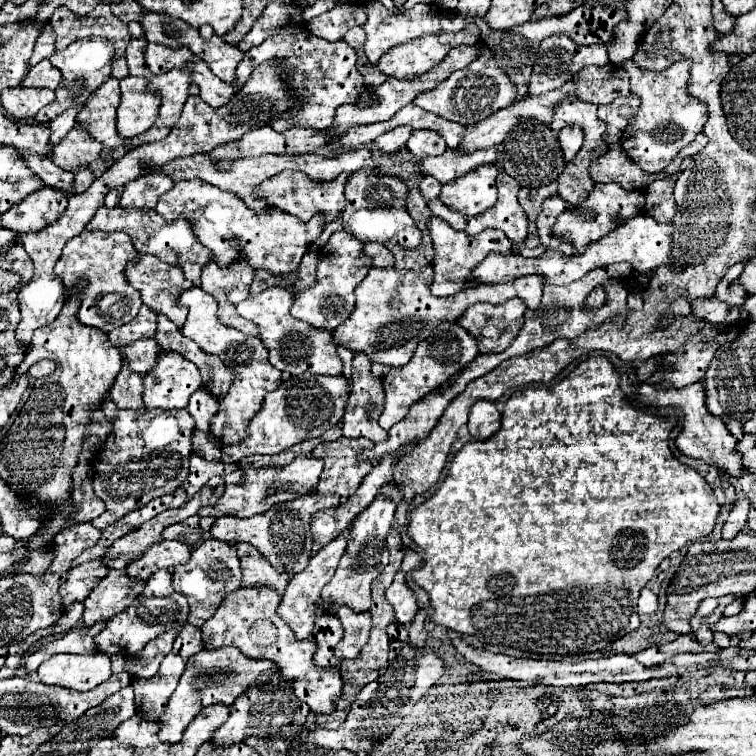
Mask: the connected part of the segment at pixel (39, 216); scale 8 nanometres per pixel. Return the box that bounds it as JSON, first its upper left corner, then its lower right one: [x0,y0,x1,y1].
[2,186,68,232]

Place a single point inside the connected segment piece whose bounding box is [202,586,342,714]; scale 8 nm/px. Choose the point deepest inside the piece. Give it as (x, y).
(247, 619)

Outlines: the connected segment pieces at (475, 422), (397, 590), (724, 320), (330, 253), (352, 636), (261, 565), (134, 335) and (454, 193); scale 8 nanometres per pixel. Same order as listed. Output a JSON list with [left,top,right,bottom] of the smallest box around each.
[[468,400,500,440],[386,570,418,624],[694,296,742,324],[290,230,372,332],[336,606,370,658],[236,542,288,592],[108,306,158,348],[438,164,498,214]]

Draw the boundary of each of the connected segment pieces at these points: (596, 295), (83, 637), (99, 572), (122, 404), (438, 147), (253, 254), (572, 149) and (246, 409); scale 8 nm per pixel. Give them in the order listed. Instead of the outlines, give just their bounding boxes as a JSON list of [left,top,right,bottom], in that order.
[[586,288,606,310],[38,624,104,658],[60,560,108,606],[110,364,144,410],[406,130,446,158],[156,180,326,274],[558,126,584,162],[180,288,282,446]]

